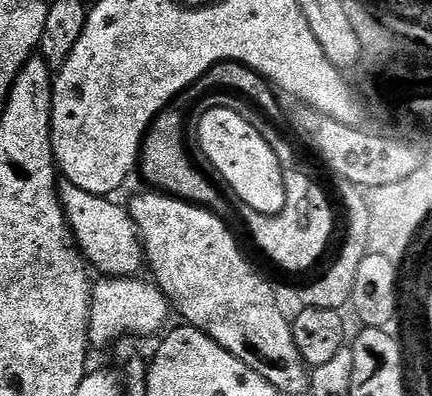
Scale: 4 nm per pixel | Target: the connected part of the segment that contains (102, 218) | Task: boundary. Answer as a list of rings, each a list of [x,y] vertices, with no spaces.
[[[65,181],[60,184],[59,194],[61,208],[65,220],[73,230],[76,246],[80,247],[88,266],[101,270],[105,277],[133,277],[143,267],[143,252],[141,237],[137,233],[137,226],[124,206],[112,203],[112,198],[95,193],[87,193],[87,189],[79,189],[79,185]]]

